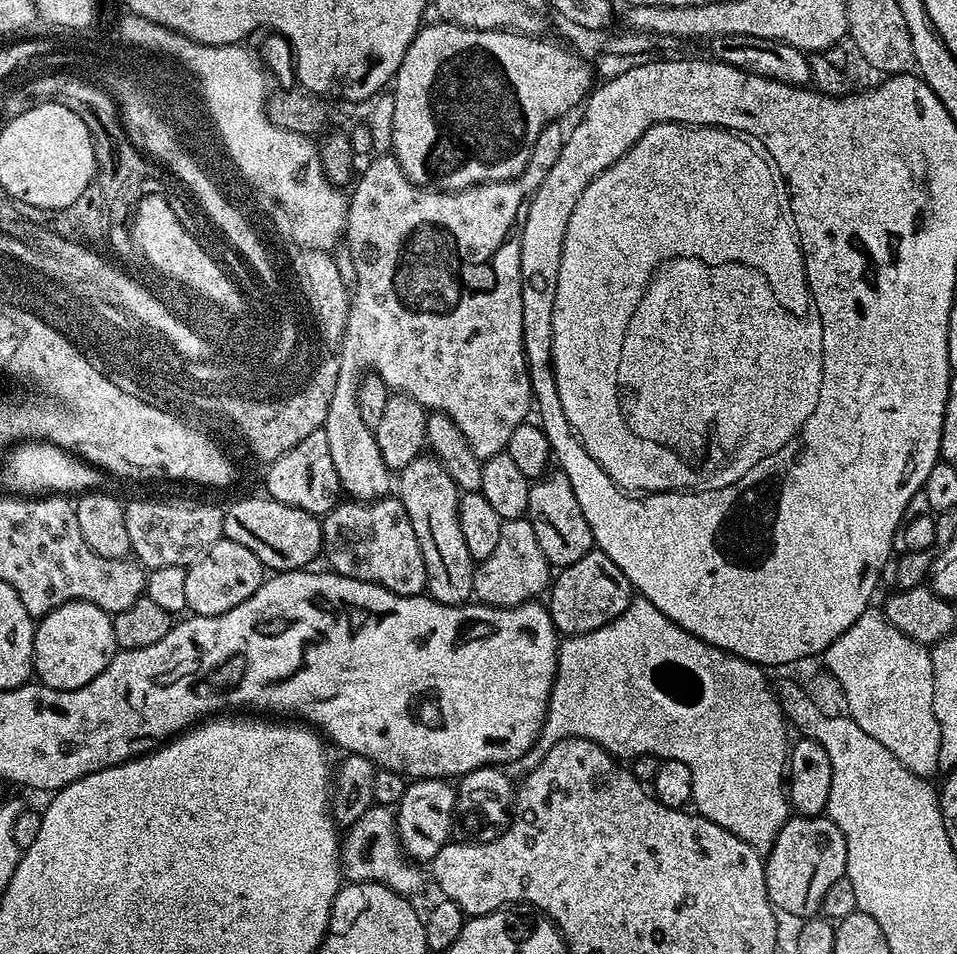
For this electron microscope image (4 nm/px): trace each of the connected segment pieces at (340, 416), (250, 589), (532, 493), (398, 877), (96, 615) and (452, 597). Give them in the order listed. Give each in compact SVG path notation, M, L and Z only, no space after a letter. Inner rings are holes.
M352 392L331 397L322 430L328 439L330 458L334 458L334 470L340 479L341 489L360 502L383 497L387 493L384 491L388 488L390 469L380 453L373 429L368 428L357 412L357 401Z
M221 538L198 563L186 571L186 602L197 616L217 616L256 593L265 579L266 569L246 546Z
M563 474L552 475L537 479L529 487L526 519L530 526L534 526L538 546L542 546L542 554L546 554L549 565L562 569L570 567L574 562L578 562L578 558L593 551L594 545L586 514L582 514L582 506L578 506L578 498L570 486L570 478Z
M373 806L358 818L343 833L340 845L340 866L342 876L348 882L387 884L401 894L413 894L420 888L420 872L400 845L393 809L388 806Z
M71 600L69 604L59 604L36 624L34 638L34 672L39 683L48 688L83 688L90 683L118 651L112 629L113 617L94 606L91 600Z
M421 454L399 469L398 498L404 503L406 514L414 526L414 534L420 543L422 558L426 562L427 595L446 606L467 604L473 599L472 587L476 564L460 529L458 487L448 476L443 464L427 455Z

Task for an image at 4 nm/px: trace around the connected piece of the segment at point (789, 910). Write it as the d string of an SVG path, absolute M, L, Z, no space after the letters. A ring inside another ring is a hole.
M789 815L772 839L764 860L766 894L777 913L812 918L821 911L827 890L846 876L846 838L827 815Z

